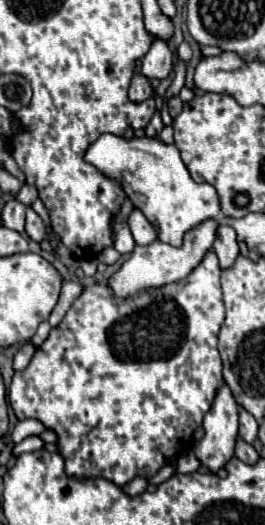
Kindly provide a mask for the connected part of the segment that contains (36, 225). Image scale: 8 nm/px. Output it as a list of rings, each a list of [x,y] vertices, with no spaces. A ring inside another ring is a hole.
[[[28,206],[28,210],[26,210],[26,234],[34,240],[34,242],[42,242],[42,240],[46,240],[48,238],[48,234],[46,234],[46,224],[42,222],[42,218]]]

